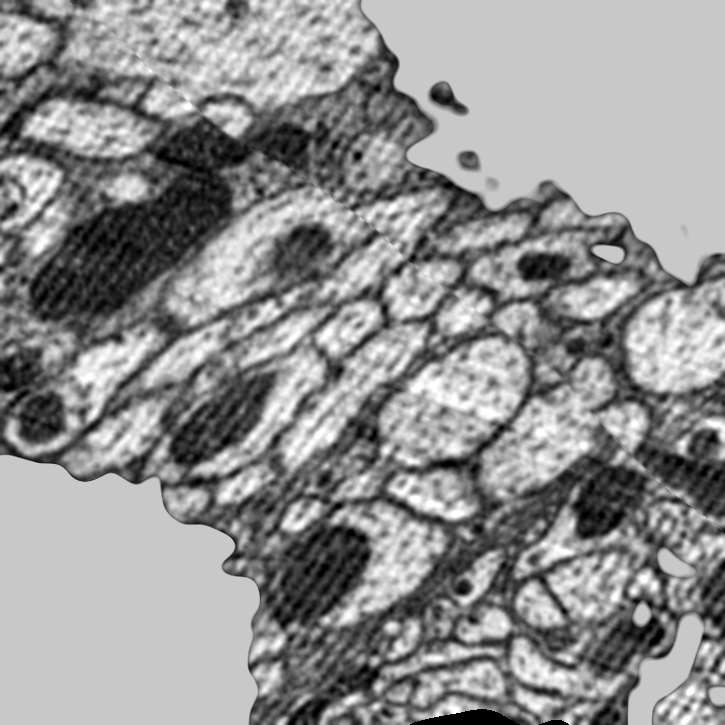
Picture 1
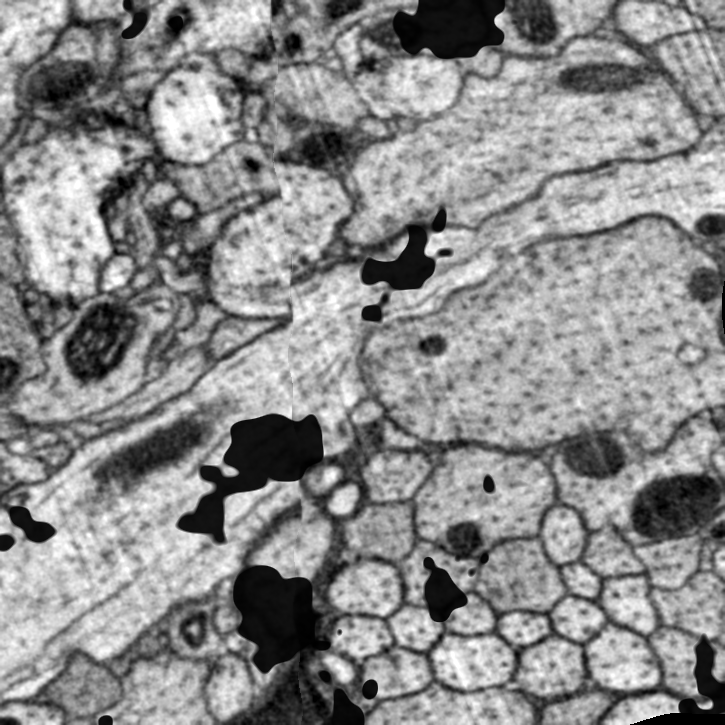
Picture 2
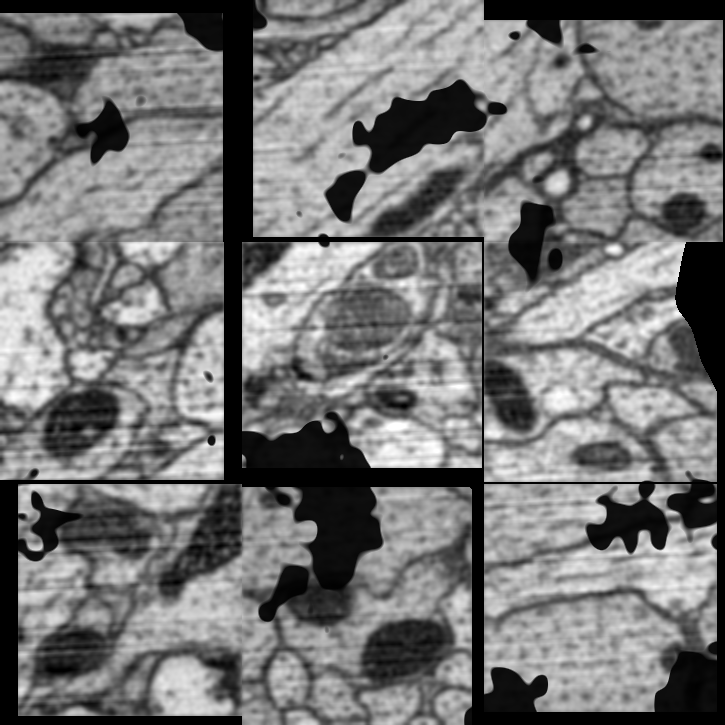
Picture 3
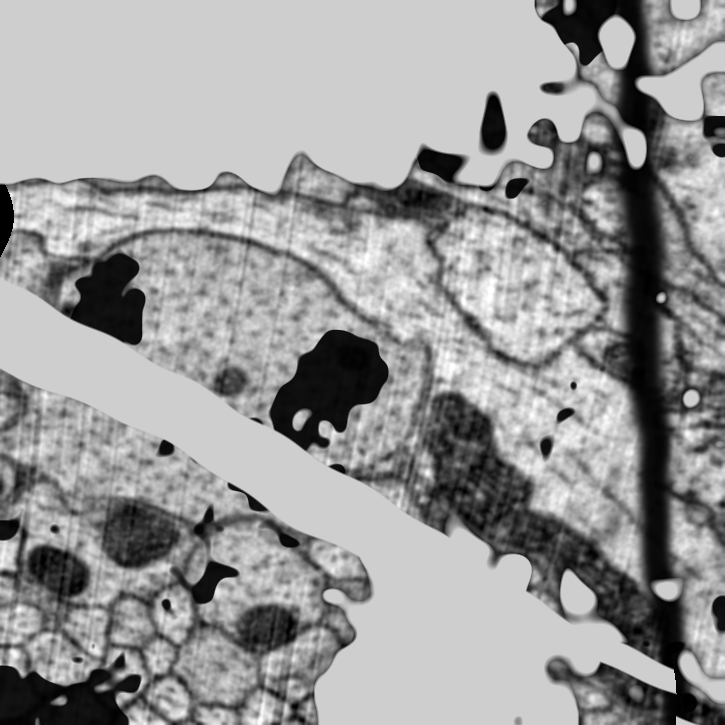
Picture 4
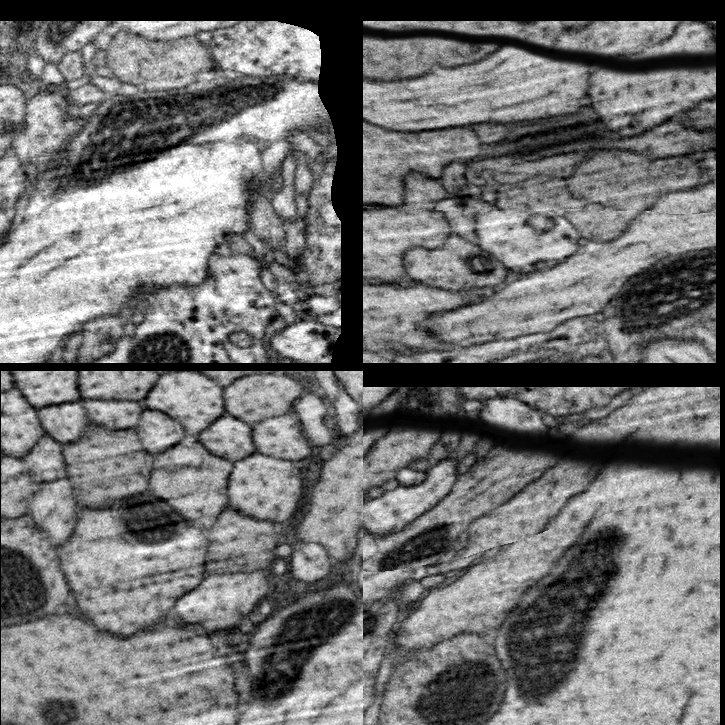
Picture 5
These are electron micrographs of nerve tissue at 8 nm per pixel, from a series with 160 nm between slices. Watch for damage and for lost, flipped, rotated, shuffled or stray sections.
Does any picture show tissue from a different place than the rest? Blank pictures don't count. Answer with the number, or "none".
1

